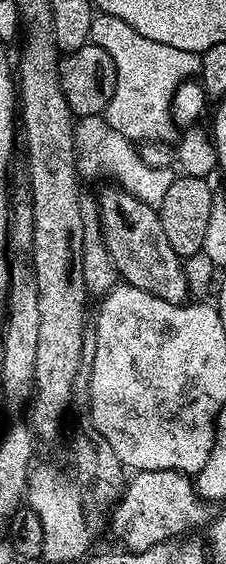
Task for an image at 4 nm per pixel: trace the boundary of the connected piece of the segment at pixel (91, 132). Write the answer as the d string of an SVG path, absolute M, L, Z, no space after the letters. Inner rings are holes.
M83 116L77 121L74 151L78 153L78 170L83 177L111 176L110 180L115 185L153 206L164 202L164 194L174 181L175 173L170 168L153 168L146 165L141 160L135 141L114 130L102 116Z

